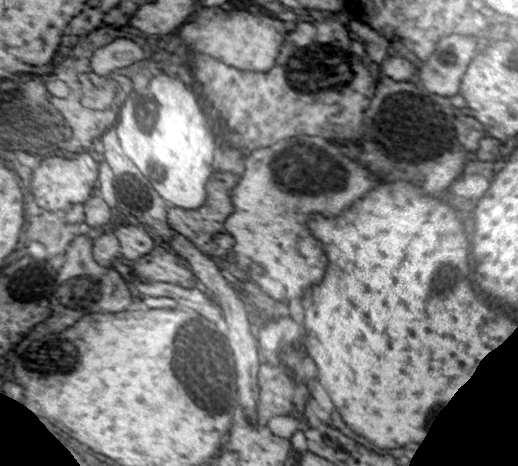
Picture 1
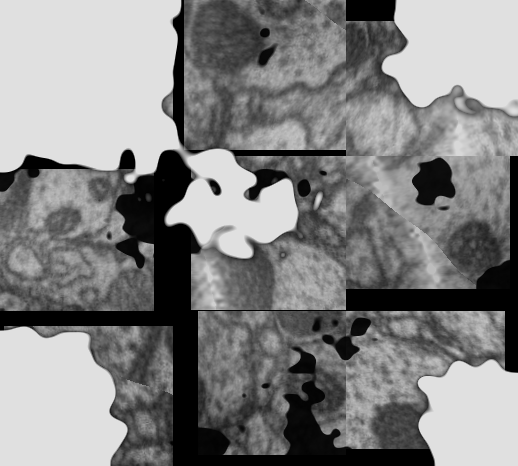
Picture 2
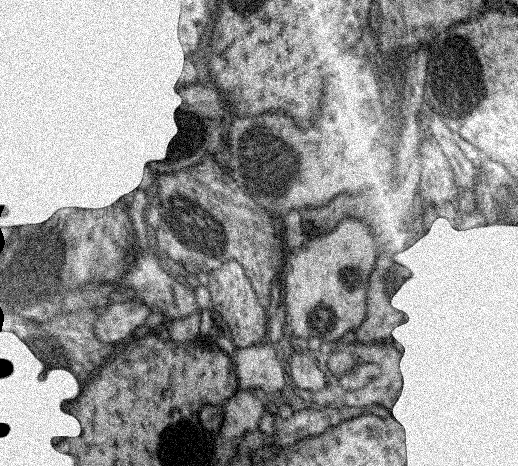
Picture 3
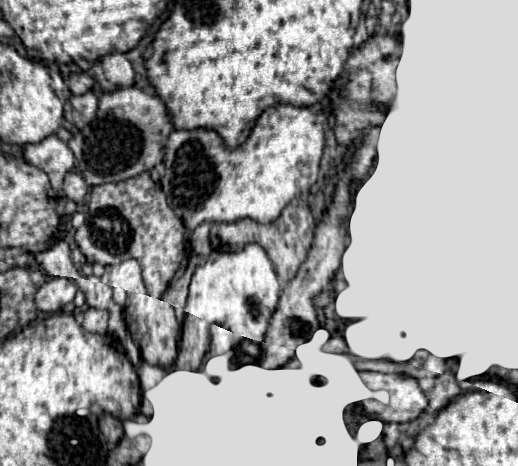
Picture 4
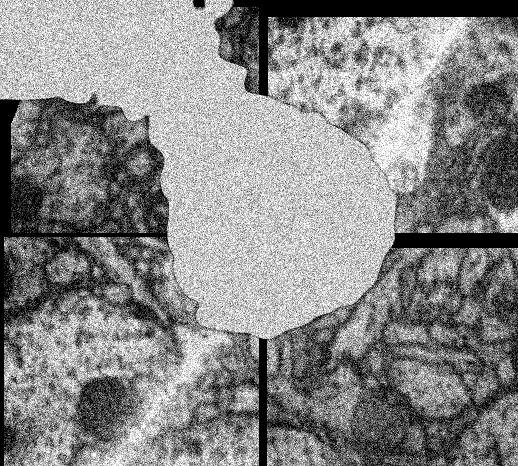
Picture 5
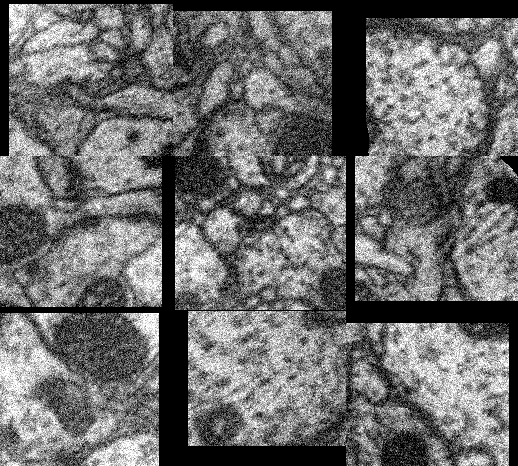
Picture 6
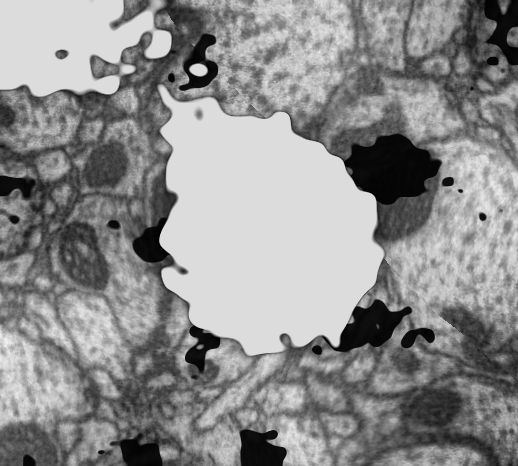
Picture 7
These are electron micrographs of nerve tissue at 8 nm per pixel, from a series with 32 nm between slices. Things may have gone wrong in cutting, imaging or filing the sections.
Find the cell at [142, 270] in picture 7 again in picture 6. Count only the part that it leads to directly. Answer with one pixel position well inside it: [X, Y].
[80, 294]

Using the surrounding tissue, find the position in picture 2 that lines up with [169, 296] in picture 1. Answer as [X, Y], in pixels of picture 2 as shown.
[389, 242]

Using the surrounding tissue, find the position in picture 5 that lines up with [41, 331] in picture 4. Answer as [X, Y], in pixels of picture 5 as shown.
[58, 304]

